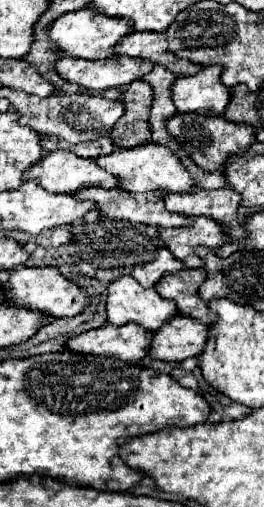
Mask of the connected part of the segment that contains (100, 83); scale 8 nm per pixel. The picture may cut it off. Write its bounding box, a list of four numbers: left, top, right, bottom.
[56,57,154,91]

